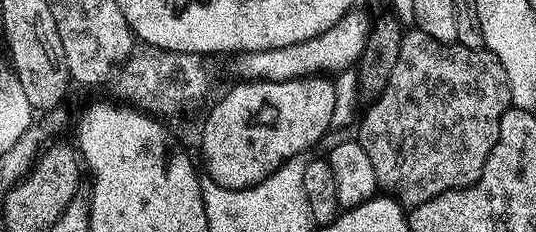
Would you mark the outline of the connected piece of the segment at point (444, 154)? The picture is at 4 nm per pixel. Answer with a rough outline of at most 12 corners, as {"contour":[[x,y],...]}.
{"contour":[[412,27],[358,140],[405,207],[480,178],[511,105],[490,50]]}

